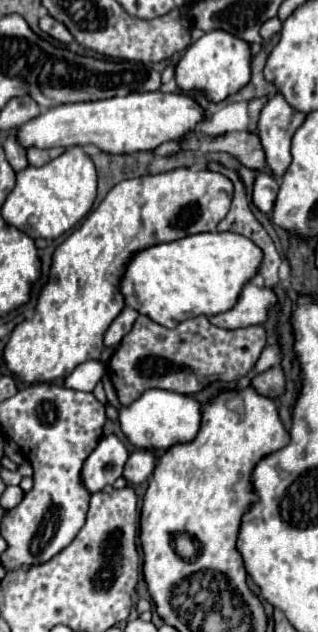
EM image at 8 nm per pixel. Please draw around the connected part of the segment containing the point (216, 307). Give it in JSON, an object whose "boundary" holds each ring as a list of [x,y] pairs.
{"boundary":[[[195,233],[171,243],[157,243],[137,251],[131,261],[125,265],[125,273],[119,281],[119,291],[125,299],[127,307],[133,307],[141,315],[147,315],[151,321],[163,327],[175,327],[185,319],[197,315],[217,315],[229,311],[243,285],[257,273],[257,267],[263,259],[261,249],[247,237],[239,233]]]}

